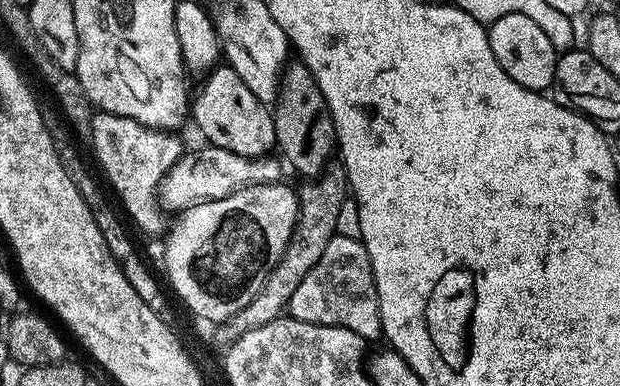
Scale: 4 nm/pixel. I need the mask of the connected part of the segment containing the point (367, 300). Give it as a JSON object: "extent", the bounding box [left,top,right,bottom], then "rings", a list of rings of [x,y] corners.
{"extent":[286,235,384,338],"rings":[[[339,235],[332,237],[330,243],[326,243],[326,251],[322,251],[322,259],[314,263],[310,275],[302,279],[298,291],[290,295],[286,313],[302,323],[346,327],[362,338],[379,338],[384,331],[382,315],[374,271],[364,242]]]}

